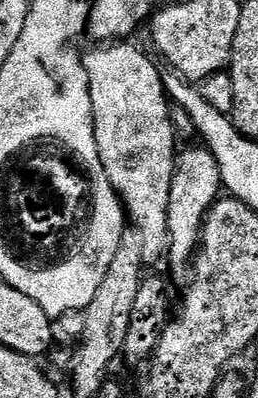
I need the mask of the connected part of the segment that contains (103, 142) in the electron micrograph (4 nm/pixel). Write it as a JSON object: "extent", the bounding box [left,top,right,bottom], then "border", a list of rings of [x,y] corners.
{"extent":[85,43,177,266],"border":[[[113,43],[108,47],[97,47],[94,53],[85,53],[85,74],[89,80],[89,94],[93,108],[95,135],[92,144],[97,145],[99,168],[109,182],[109,188],[116,191],[127,214],[128,224],[141,240],[141,255],[146,266],[164,258],[169,243],[167,211],[171,199],[171,179],[177,166],[177,133],[173,130],[173,117],[169,114],[171,101],[165,92],[163,73],[153,66],[152,56],[144,57],[133,43]]]}

